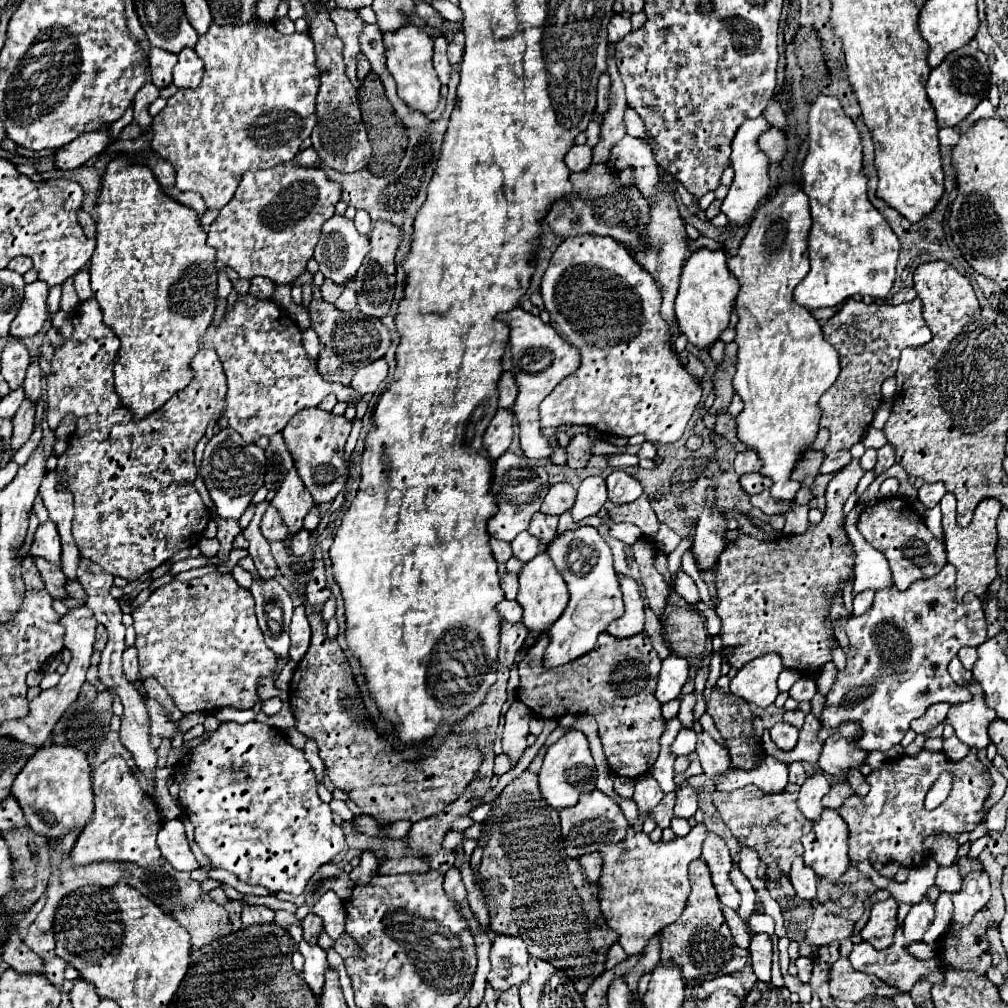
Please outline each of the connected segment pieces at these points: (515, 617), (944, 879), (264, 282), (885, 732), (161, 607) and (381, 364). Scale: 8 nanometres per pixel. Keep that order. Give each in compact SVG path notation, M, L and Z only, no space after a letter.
M502 601L498 605L498 611L500 611L500 617L508 623L522 621L522 607L516 601Z
M958 865L940 867L934 885L936 885L942 893L956 893L956 891L960 891L962 879L960 879L960 873L958 873Z
M254 277L252 279L252 285L250 285L250 293L260 297L260 299L272 299L272 293L274 293L274 283L270 279L264 279L264 277Z
M946 565L940 573L912 583L910 589L898 591L896 587L880 589L874 597L872 607L860 615L852 617L846 623L846 633L850 639L852 657L844 671L838 671L836 683L826 697L826 709L822 713L822 729L820 739L826 741L834 729L838 729L846 721L856 721L862 725L864 735L856 741L858 747L866 751L888 751L902 741L910 723L924 715L924 711L932 703L962 703L970 701L970 693L966 687L954 685L952 677L948 675L948 664L954 655L964 645L982 645L986 641L986 619L982 609L982 599L976 595L966 595L962 603L954 603L952 597L956 591L956 569Z
M216 571L190 581L174 579L158 587L146 603L136 607L132 611L132 619L140 657L140 677L156 677L182 713L212 713L220 707L252 709L258 703L258 679L274 675L278 657L264 643L254 615L252 593L242 589L232 575L220 575Z
M378 359L362 369L356 371L354 379L352 379L352 387L360 393L360 395L366 395L366 393L374 393L378 389L378 385L386 379L388 375L388 365L384 359Z

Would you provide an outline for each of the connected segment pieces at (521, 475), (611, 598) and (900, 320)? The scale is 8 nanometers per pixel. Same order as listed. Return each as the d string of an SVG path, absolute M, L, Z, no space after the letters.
M506 451L496 463L494 463L494 479L492 479L492 493L498 501L500 511L488 521L488 533L494 539L500 541L514 541L518 533L528 529L528 523L536 511L540 511L540 505L544 501L544 495L548 493L548 475L540 467L540 463L534 463L526 457L518 457L510 451Z
M582 527L580 531L570 533L570 543L566 531L564 535L558 535L558 539L548 545L546 551L570 591L568 607L564 609L560 619L548 629L550 645L544 653L544 665L552 669L592 651L598 635L606 631L608 623L624 613L624 603L620 593L620 581L612 567L612 551L594 527Z
M848 299L844 307L826 321L822 327L824 339L836 347L840 353L840 375L834 385L820 397L818 405L822 409L820 427L830 431L830 439L824 453L850 449L854 443L862 441L864 431L870 427L874 411L882 403L880 387L884 379L894 377L900 351L906 347L922 347L930 341L930 329L922 319L922 303L914 299L902 305L878 305L864 303L860 299Z

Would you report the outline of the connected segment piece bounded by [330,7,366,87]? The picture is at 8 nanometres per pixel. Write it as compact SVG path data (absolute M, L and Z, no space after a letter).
M334 7L330 11L330 19L336 25L338 37L344 41L344 63L346 63L346 75L350 81L358 87L356 77L356 55L360 53L360 31L364 29L364 19L354 9L342 9Z

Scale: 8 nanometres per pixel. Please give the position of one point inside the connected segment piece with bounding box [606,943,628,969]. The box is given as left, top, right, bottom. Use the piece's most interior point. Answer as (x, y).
(616, 954)

